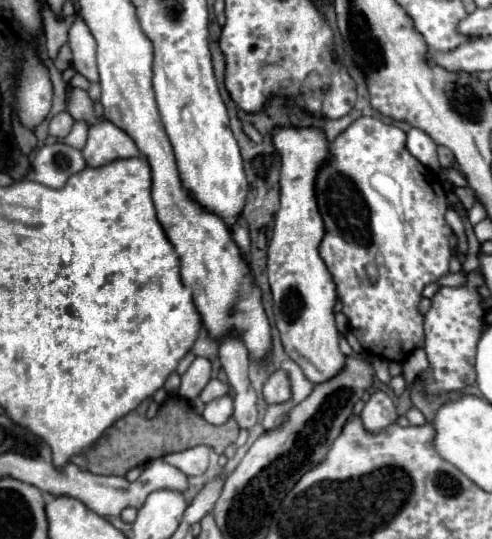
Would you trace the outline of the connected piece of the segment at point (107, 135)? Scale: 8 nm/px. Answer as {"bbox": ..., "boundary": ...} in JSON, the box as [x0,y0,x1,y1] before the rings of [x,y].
{"bbox":[82,120,142,168],"boundary":[[[102,120],[100,124],[96,124],[88,130],[88,142],[86,142],[82,154],[84,154],[86,166],[90,166],[90,168],[100,168],[114,160],[142,156],[140,150],[136,148],[136,144],[132,142],[132,138],[108,120]]]}

